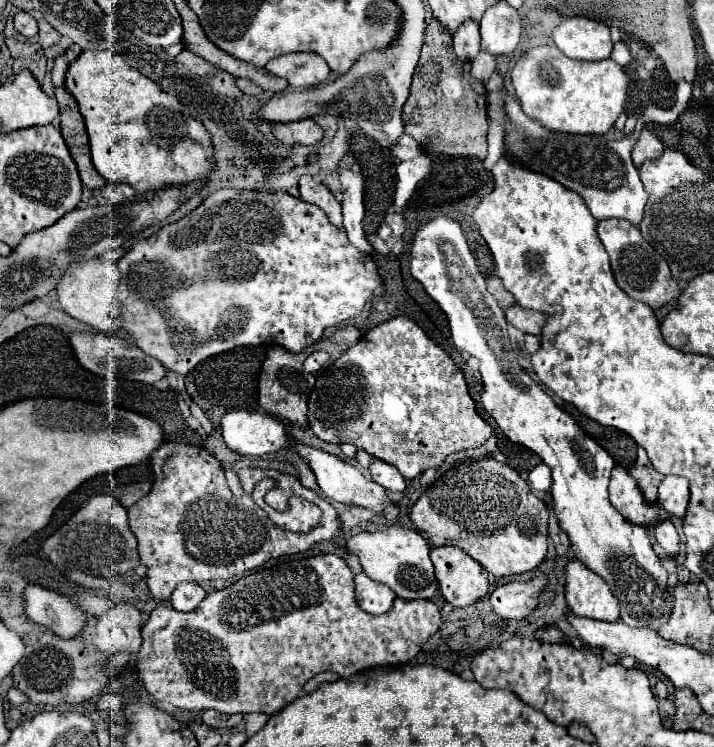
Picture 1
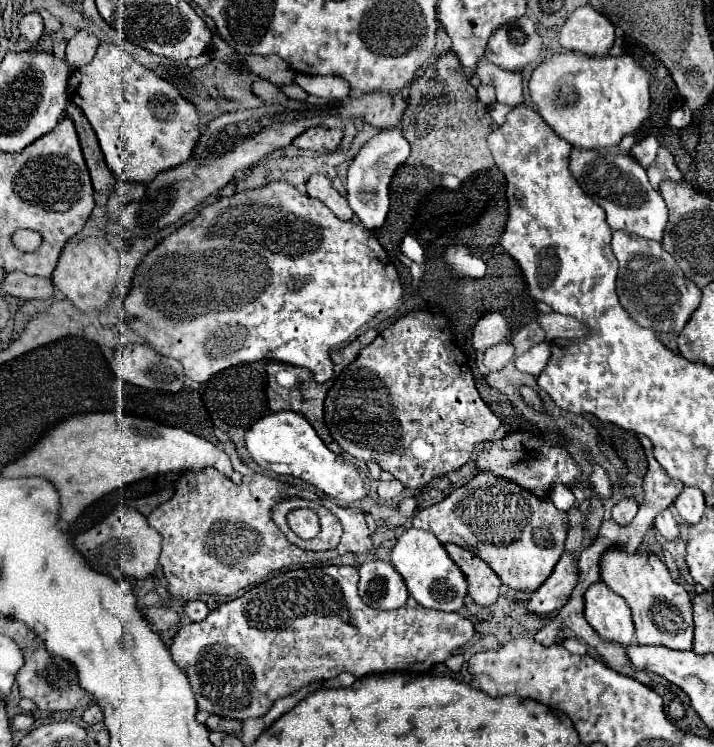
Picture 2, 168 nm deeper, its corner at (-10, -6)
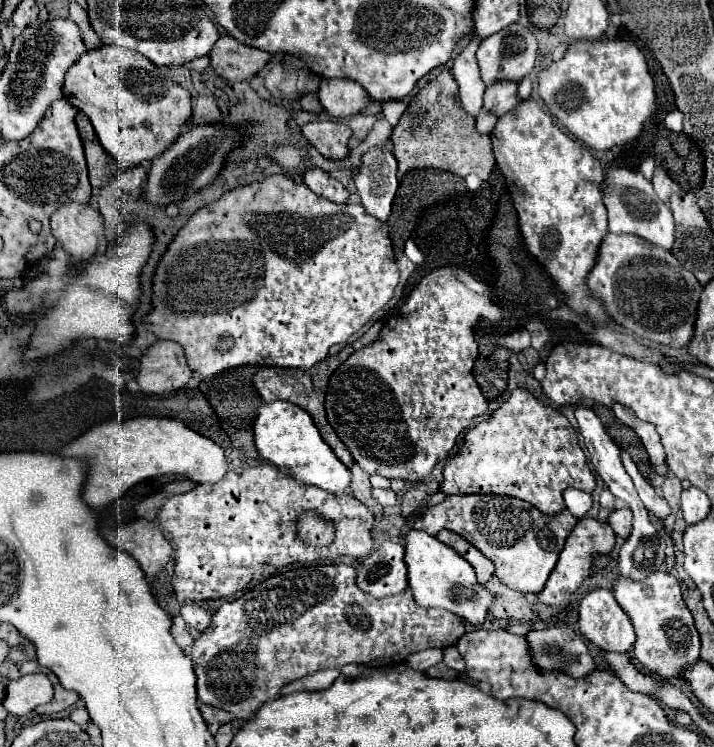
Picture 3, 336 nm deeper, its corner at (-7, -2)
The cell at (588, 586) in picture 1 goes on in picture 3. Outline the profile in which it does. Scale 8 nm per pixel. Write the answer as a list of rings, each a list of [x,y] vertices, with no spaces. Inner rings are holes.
[[[607,589],[589,591],[583,597],[579,605],[579,631],[585,639],[589,639],[591,645],[607,653],[627,653],[635,643],[635,631],[633,631],[631,619],[625,615],[625,611],[615,601],[613,593]]]

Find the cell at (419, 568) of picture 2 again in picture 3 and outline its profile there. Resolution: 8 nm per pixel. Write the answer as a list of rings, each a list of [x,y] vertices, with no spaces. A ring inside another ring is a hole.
[[[411,529],[405,535],[405,541],[405,563],[409,569],[409,587],[415,597],[415,603],[421,607],[439,607],[451,611],[467,623],[479,627],[487,619],[497,595],[477,583],[473,567],[457,551],[441,543],[437,537],[425,535],[423,531]]]

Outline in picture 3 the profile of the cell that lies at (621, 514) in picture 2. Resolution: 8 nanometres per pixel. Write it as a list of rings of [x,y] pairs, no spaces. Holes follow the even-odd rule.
[[[629,507],[615,509],[609,517],[609,525],[613,527],[615,535],[621,539],[627,539],[631,535],[631,523],[633,523],[633,515],[631,515]]]

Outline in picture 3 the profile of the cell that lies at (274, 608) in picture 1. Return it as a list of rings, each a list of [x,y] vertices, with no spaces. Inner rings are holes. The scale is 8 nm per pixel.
[[[317,565],[279,573],[249,589],[243,597],[223,603],[213,615],[209,629],[195,641],[189,657],[197,673],[199,701],[249,721],[263,703],[277,699],[281,687],[295,679],[321,669],[341,669],[347,663],[391,667],[405,661],[411,653],[431,647],[451,647],[463,633],[465,623],[461,617],[445,609],[419,607],[409,589],[399,595],[375,599],[357,587],[351,565]]]

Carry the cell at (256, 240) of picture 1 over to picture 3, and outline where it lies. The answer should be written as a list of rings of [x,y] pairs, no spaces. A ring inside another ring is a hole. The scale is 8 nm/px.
[[[271,175],[265,181],[255,181],[245,187],[237,187],[225,193],[215,203],[199,209],[189,223],[177,233],[173,243],[169,245],[167,253],[163,255],[155,277],[153,277],[153,305],[155,309],[145,317],[145,325],[153,331],[159,339],[171,339],[185,347],[185,355],[189,359],[189,367],[203,377],[217,375],[231,367],[241,365],[261,365],[261,367],[297,367],[297,369],[311,369],[315,363],[327,357],[327,351],[335,343],[345,343],[353,333],[357,333],[373,313],[383,309],[399,281],[399,269],[393,255],[393,245],[389,239],[387,223],[379,221],[377,217],[369,215],[365,207],[349,205],[349,203],[333,203],[325,197],[315,195],[307,185],[299,185],[285,175]]]

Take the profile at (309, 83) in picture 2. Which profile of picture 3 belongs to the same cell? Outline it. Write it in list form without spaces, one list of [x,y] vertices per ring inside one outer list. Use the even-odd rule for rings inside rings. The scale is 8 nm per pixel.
[[[321,79],[319,101],[333,117],[351,117],[361,113],[373,99],[355,81],[349,79]]]

